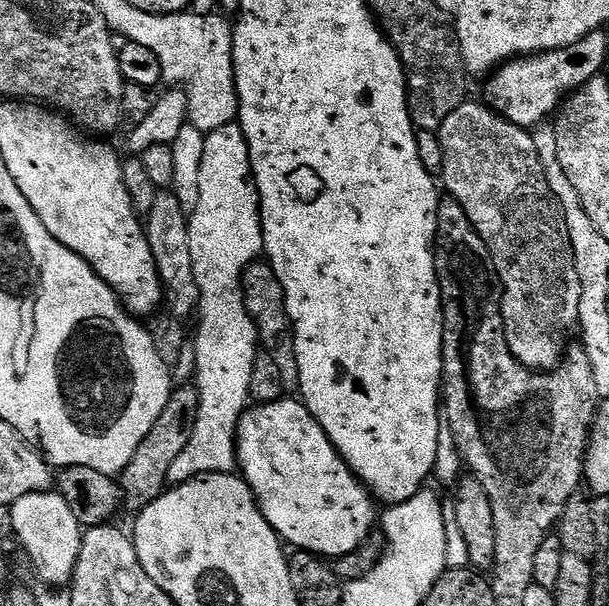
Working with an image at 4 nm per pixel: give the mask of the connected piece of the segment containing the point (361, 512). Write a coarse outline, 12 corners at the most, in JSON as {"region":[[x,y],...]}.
{"region":[[301,400],[247,408],[238,469],[287,546],[333,559],[376,502]]}

